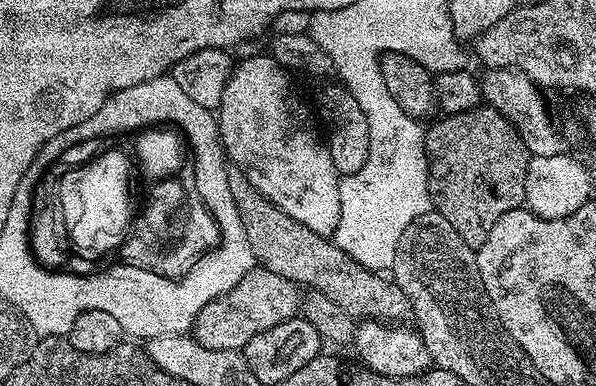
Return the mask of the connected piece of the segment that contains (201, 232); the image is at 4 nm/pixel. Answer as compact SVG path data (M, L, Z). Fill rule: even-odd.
M191 167L183 169L181 181L187 181L187 195L193 197L191 207L155 207L155 209L193 209L193 211L151 211L151 213L147 213L145 221L139 225L139 241L131 241L127 245L127 269L155 275L155 277L169 281L169 283L175 283L175 285L187 283L187 277L197 267L197 259L203 261L205 257L217 253L225 241L225 235L221 235L221 223L217 223L219 217L215 215L213 207L209 205L209 199L205 199L203 193L199 191L199 185L193 183L195 177L191 173ZM155 227L189 227L189 231L183 237L183 241L179 243L179 247L171 249L171 255L167 257L165 251L159 251L159 249L167 249L167 247L163 247L161 241L157 243L157 233L153 235ZM143 229L151 229L147 243L143 241Z

